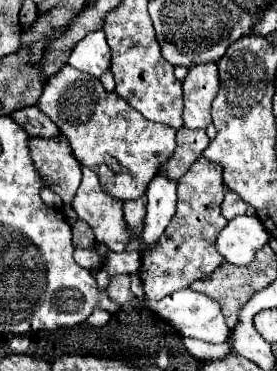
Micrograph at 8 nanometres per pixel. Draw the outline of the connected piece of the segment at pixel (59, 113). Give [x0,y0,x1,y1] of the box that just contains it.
[38,65,176,201]

